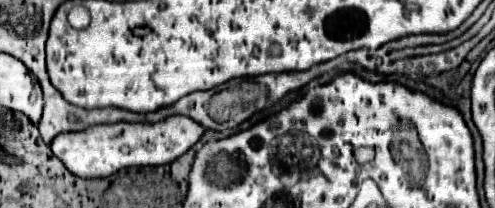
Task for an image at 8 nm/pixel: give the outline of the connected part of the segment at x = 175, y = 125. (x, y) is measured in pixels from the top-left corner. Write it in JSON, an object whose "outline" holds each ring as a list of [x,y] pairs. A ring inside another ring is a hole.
{"outline":[[[170,116],[156,124],[100,124],[82,132],[58,134],[52,152],[78,178],[108,178],[122,168],[164,166],[186,154],[204,134],[204,128],[188,116]]]}

